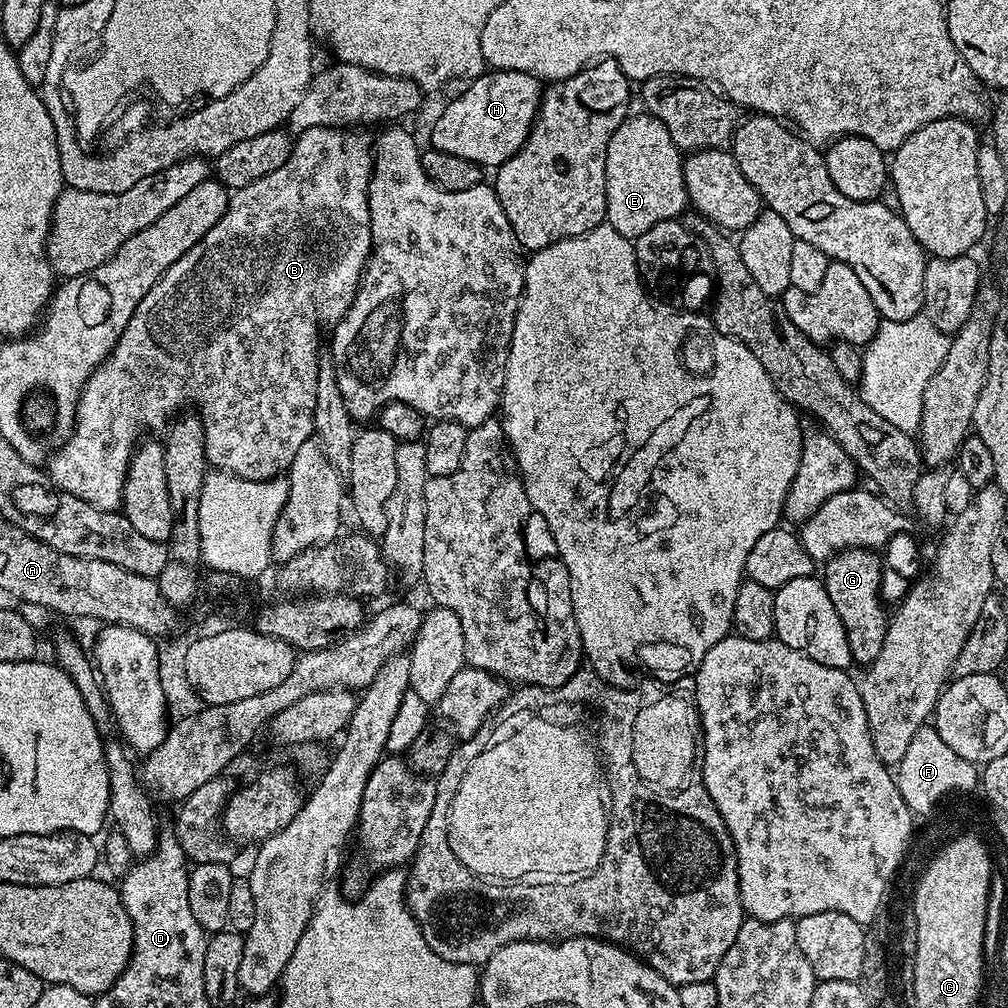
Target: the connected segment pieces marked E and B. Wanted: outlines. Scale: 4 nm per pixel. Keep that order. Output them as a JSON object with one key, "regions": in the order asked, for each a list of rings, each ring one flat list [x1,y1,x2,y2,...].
{"regions":[[[647,112,633,113,623,120,611,135,606,154,606,194,606,222,617,230,618,234,633,242,658,222,677,219,681,215,680,212,684,208,687,209,689,203,684,184,683,155,660,119]],[[325,126,323,128,311,128,305,132,299,133,295,137,292,153,286,162,282,162,282,166,278,166,278,170,274,170,274,174,266,174,266,178,258,178,258,182,250,182,250,186,235,189,231,193,228,201,228,209,226,214,222,216,214,224,202,239,196,243,193,248,186,250,186,254,182,254,182,258,178,258,178,262,174,262,174,266,170,266,170,270,166,270,166,274,160,277,160,280,146,294,146,298,142,298,142,302,138,302,138,310,134,310,134,314,130,318,130,322,126,326,126,330,122,334,122,338,118,338,118,342,114,346,114,350,101,362,94,370,94,374,90,374,90,378,86,382,86,386,80,392,80,405,76,411,76,425,72,431,72,436,67,442,61,446,57,452,53,452,46,464,46,472,50,477,51,483,59,488,61,492,69,492,78,498,82,498,82,502,90,502,90,506,94,506,98,510,117,511,124,503,124,483,128,477,128,461,131,460,134,449,137,447,138,441,145,435,144,428,148,428,153,424,154,427,163,429,164,416,167,418,175,418,185,411,187,404,193,404,195,411,201,420,204,421,204,454,207,463,213,469,221,472,231,472,234,476,240,476,243,480,271,480,279,477,281,474,287,473,289,466,292,464,294,454,298,454,302,442,313,439,315,426,315,395,318,387,318,368,322,361,320,355,320,324,329,324,335,326,339,324,343,316,348,313,348,307,354,302,356,292,360,289,360,277,364,275,365,268,368,267,368,258,372,254,372,221,368,214,368,187,372,181,372,169,374,167,374,148,364,136,359,136,359,131,345,130,340,126]]]}

